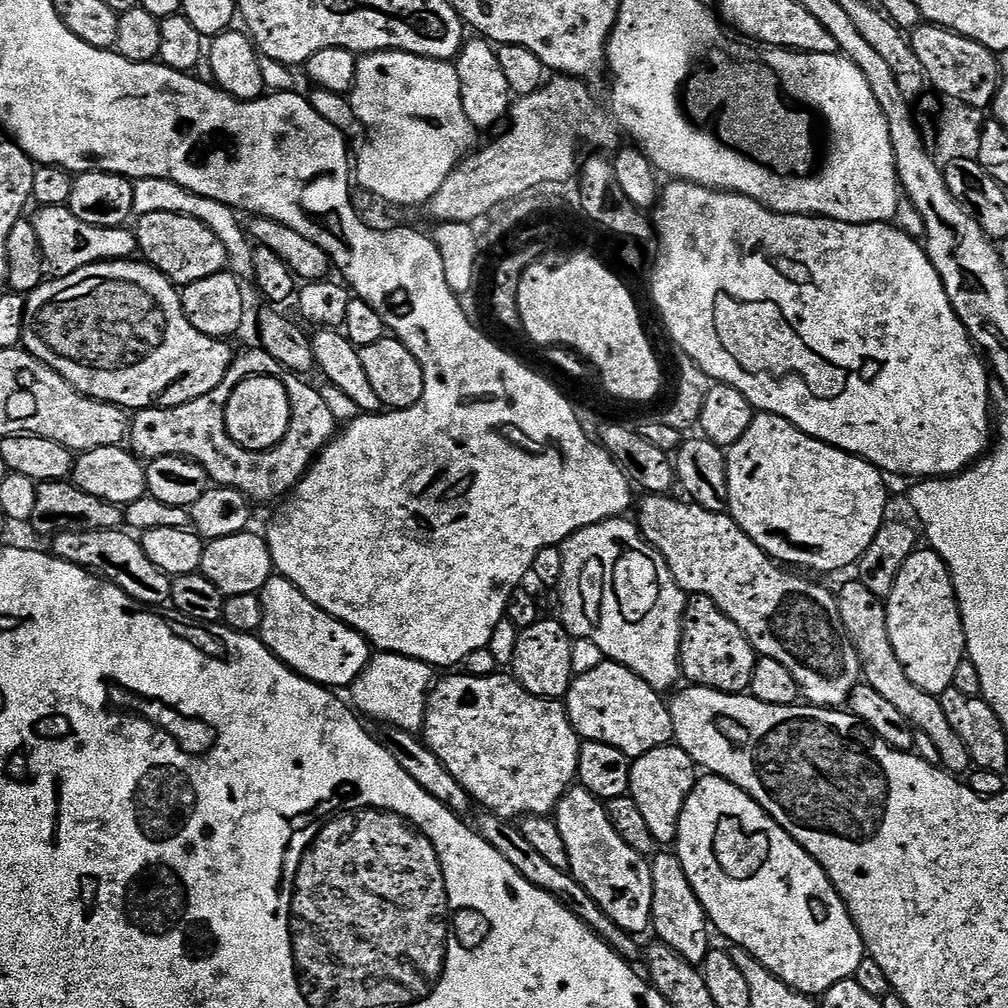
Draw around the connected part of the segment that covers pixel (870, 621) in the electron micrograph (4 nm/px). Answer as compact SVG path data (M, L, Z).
M852 578L838 588L838 599L840 601L840 613L842 622L848 631L848 637L854 642L854 646L860 654L862 661L862 676L865 683L874 687L882 698L888 699L906 718L913 727L926 733L928 738L933 739L937 751L940 753L940 766L945 771L955 776L965 775L972 766L969 751L962 738L954 733L942 709L939 695L922 690L914 686L905 667L894 654L894 646L890 642L890 630L888 629L888 609L885 601L879 596L870 594L866 586L858 578Z

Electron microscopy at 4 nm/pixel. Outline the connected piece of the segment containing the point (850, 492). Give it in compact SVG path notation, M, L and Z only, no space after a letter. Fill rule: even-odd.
M756 412L750 422L750 430L746 430L746 434L742 434L742 438L738 438L738 442L734 442L732 447L727 449L726 455L728 457L728 512L732 520L766 555L781 565L795 566L797 569L813 568L816 572L840 572L843 568L850 567L851 564L853 567L860 561L862 554L870 546L870 542L874 542L880 527L886 523L884 511L888 508L888 492L884 489L885 477L880 469L869 460L863 460L860 456L852 456L849 452L830 446L826 442L798 430L798 426L794 426L778 414Z

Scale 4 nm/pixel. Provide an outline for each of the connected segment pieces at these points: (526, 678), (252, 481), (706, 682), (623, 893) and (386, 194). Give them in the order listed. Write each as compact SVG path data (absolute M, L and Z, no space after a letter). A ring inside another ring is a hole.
M542 618L534 626L519 629L517 648L514 650L513 662L510 665L514 679L531 696L541 696L543 700L563 701L574 679L572 644L574 645L573 637L568 635L559 619Z
M255 346L233 359L230 370L222 382L210 394L202 394L202 398L194 398L194 402L186 402L182 406L173 408L142 408L131 417L130 420L130 448L137 457L145 461L160 459L163 456L180 456L182 459L196 461L204 468L209 481L213 485L221 488L236 488L253 501L276 500L287 497L288 493L295 488L302 479L313 460L319 456L320 451L326 447L337 435L338 423L330 409L326 406L325 399L322 398L320 388L317 385L307 384L303 375L292 374L286 380L288 393L292 402L292 424L280 444L274 446L267 452L251 452L250 450L239 448L234 439L230 438L227 432L226 412L227 402L230 401L231 392L244 379L251 376L275 376L283 377L286 369L279 364L278 359L272 358L270 354L260 346Z
M692 596L684 606L684 633L680 636L680 667L685 681L719 692L744 694L752 687L758 653L746 634L709 596Z
M573 786L565 792L556 804L554 819L558 831L562 833L562 842L566 842L566 854L570 854L568 872L598 902L598 906L622 930L630 934L644 932L652 928L652 907L654 906L654 882L651 881L651 863L638 855L626 842L622 842L622 834L614 830L614 822L610 822L610 814L605 801L599 800L590 790Z
M370 52L356 61L356 77L350 91L354 114L364 123L367 139L372 139L372 152L380 156L392 152L392 164L359 164L354 176L368 192L389 200L392 204L427 205L432 196L442 190L446 178L469 155L473 147L474 129L466 110L462 110L462 94L455 63L434 58L422 58L409 52Z

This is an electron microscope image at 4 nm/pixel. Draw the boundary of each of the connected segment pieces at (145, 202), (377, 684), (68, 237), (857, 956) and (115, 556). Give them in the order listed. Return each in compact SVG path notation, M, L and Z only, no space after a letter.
M142 178L137 180L133 186L133 192L133 213L137 217L146 214L186 214L190 218L198 218L198 222L210 226L210 230L214 230L214 234L218 234L222 246L226 246L231 271L236 274L240 274L243 268L245 271L246 253L249 251L250 240L246 235L245 225L240 225L239 218L241 219L241 217L238 215L237 209L226 206L222 202L214 202L214 198L202 198L166 178Z
M377 651L359 678L350 685L351 703L355 711L363 714L369 721L381 720L381 725L419 733L424 726L428 693L431 692L433 683L432 665L402 654Z
M68 206L41 207L38 212L34 216L38 242L45 265L51 271L53 268L56 276L69 276L74 270L82 270L82 266L96 264L99 260L127 260L137 255L136 233L127 227L104 229L92 226L76 218Z
M701 775L686 798L686 806L682 810L682 818L678 822L674 853L681 860L690 886L693 887L698 900L705 908L709 925L715 931L717 928L730 943L737 944L744 954L758 958L758 962L762 962L762 966L766 966L766 970L770 970L770 974L774 974L779 980L786 982L786 986L790 986L804 996L820 998L838 982L855 977L858 966L866 958L864 943L851 914L846 910L840 895L836 893L836 887L830 882L830 878L822 870L820 863L805 848L798 846L798 842L794 842L794 838L790 838L790 834L786 834L786 830L782 830L782 826L778 826L778 822L774 822L774 818L770 818L770 814L766 814L766 810L762 810L760 803L754 798L750 798L750 794L746 794L738 786L722 779L721 776Z
M124 530L58 532L51 537L50 551L53 556L62 558L66 562L74 562L78 566L87 568L89 572L95 572L97 576L109 580L111 584L116 584L139 604L167 605L172 598L173 577L158 570L158 566L154 566L154 562L150 562L150 558L146 556L146 550L142 550L139 539L135 535L127 536L127 534L132 535Z

